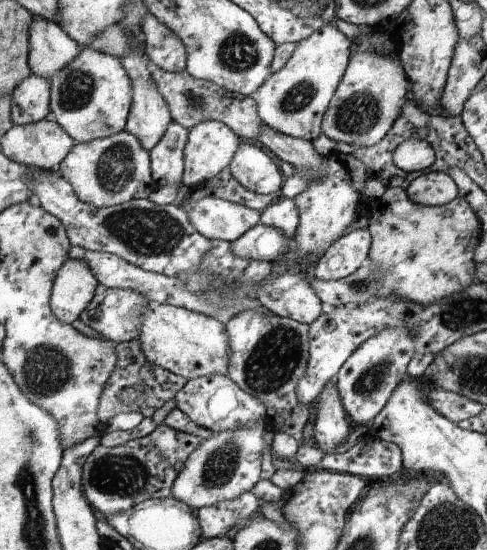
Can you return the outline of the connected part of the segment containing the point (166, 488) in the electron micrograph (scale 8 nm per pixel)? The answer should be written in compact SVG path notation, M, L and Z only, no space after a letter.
M163 424L157 426L152 434L130 440L130 442L124 444L114 447L98 445L98 448L88 457L83 468L83 490L91 506L102 518L107 518L112 516L112 514L124 514L124 512L132 510L134 506L140 506L140 503L150 499L172 497L176 479L183 472L188 458L200 446L201 440L197 436L186 434L184 431L179 431Z

